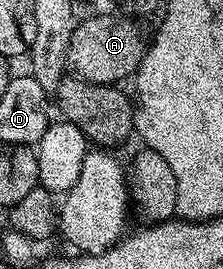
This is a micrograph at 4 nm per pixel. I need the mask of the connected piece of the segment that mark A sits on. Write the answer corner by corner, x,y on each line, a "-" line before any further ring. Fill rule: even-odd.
128,17
82,18
73,31
73,39
69,39
66,68
74,76
98,85
119,85
126,77
134,78
143,62
145,40
140,26

